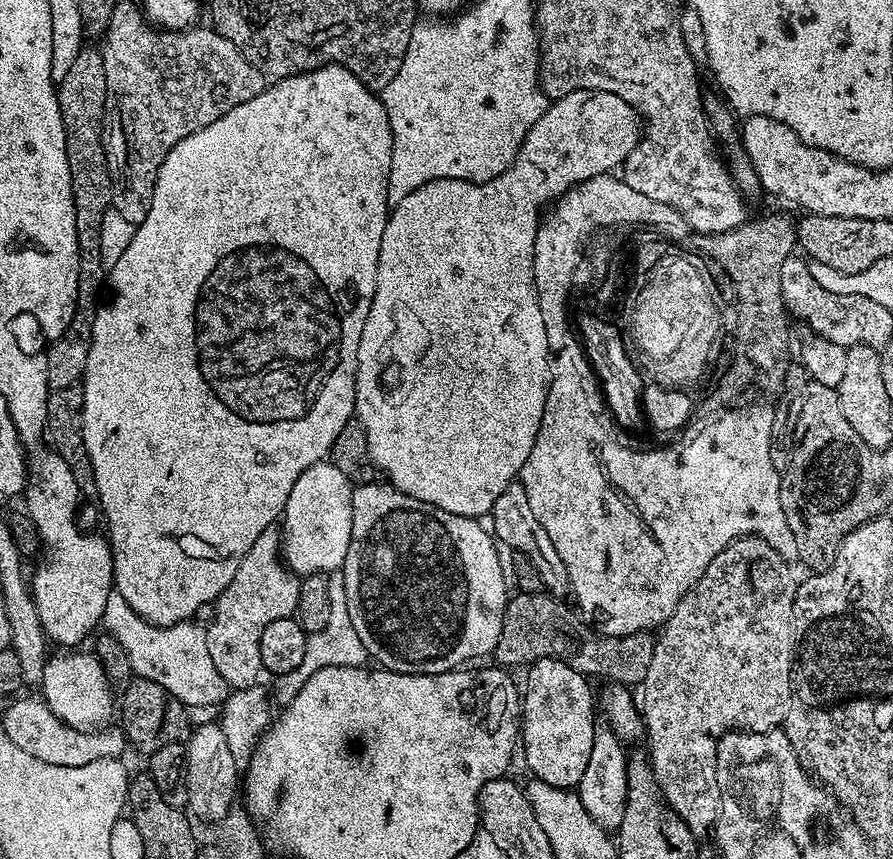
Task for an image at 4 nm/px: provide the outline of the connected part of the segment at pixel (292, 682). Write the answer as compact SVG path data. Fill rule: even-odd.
M337 570L327 577L330 594L330 619L327 625L317 633L309 635L306 642L306 654L302 658L302 666L298 666L295 670L290 670L290 674L282 674L275 677L276 692L274 688L274 696L281 700L281 705L287 705L298 694L298 690L302 690L302 686L306 686L306 682L310 682L310 678L314 678L314 674L318 674L318 670L322 670L326 666L364 666L369 663L370 657L366 646L362 646L362 638L358 638L358 630L354 630L354 622L350 622L350 610L346 606L346 586L344 585L344 573Z

